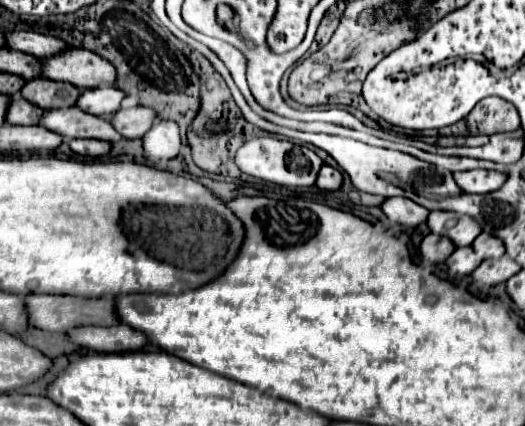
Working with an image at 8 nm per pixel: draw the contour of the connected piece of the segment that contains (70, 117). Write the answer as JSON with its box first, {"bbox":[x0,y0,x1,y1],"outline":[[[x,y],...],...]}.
{"bbox":[41,106,123,142],"outline":[[[77,106],[47,110],[45,116],[41,118],[41,126],[61,134],[67,140],[73,140],[73,138],[95,138],[105,142],[123,140],[123,136],[117,130],[113,130],[107,118],[85,114]]]}

